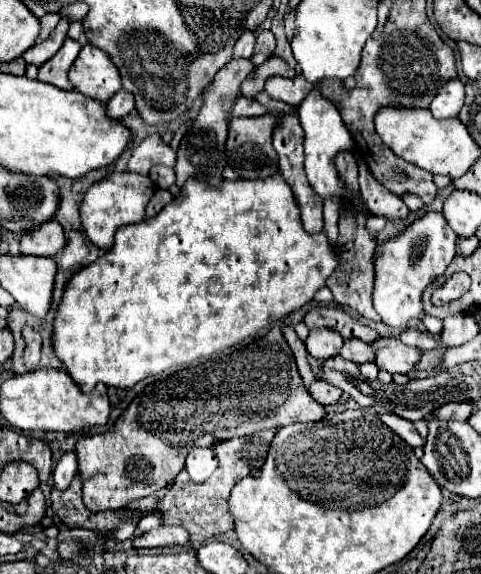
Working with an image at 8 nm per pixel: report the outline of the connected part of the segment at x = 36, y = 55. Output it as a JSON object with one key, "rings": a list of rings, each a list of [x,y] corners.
{"rings":[[[62,17],[60,23],[56,25],[56,29],[50,33],[50,37],[48,37],[46,41],[32,45],[32,47],[22,55],[24,61],[26,61],[26,63],[34,63],[34,65],[40,67],[40,65],[46,63],[50,57],[54,57],[54,55],[58,53],[58,49],[62,47],[64,39],[66,39],[66,33],[68,33],[70,23],[72,23],[72,21],[70,21],[68,17]]]}

